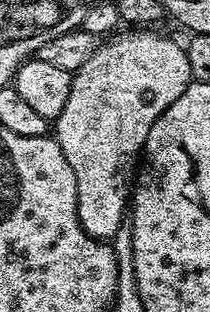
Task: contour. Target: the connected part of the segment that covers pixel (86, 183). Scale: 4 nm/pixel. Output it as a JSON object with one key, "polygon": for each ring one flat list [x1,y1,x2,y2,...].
{"polygon":[[135,29,130,32,132,35,119,33,100,42,89,61,85,61,77,72,77,89,69,93,65,109,61,109,59,116,53,120,53,137,61,145,65,161,69,161,69,169,73,169,73,177,77,181,79,223,84,233,94,239,114,240,117,229,121,229,128,218,129,200,141,163,140,152,149,137,149,129,153,121,157,121,157,117,161,117,161,113,165,113,165,109,169,109,169,105,173,105,173,101,177,101,177,97,181,97,193,81,184,44,174,43,151,31,154,30]]}

